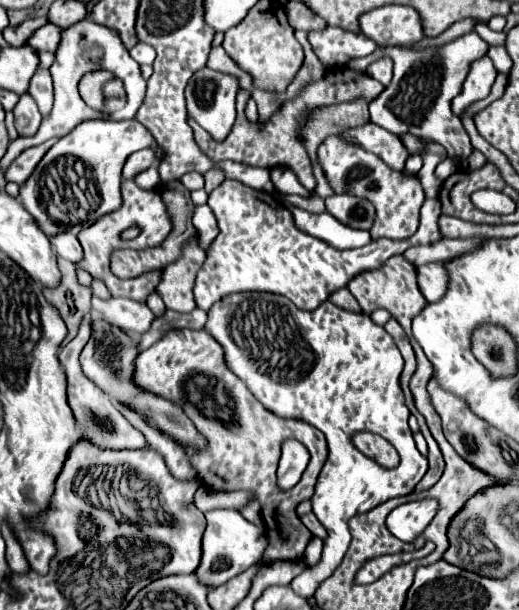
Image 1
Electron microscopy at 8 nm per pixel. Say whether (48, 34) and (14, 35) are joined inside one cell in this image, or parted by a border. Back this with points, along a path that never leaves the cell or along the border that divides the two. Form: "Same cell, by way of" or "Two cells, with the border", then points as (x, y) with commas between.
Two cells, with the border (26, 45), (30, 36), (33, 36), (34, 32), (38, 31), (38, 28), (48, 23)

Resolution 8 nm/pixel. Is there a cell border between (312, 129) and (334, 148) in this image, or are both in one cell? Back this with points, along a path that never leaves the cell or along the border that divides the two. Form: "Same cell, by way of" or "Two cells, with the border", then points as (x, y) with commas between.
Two cells, with the border (333, 194), (333, 190), (330, 188), (324, 171), (318, 162), (317, 149), (330, 136), (340, 136)

